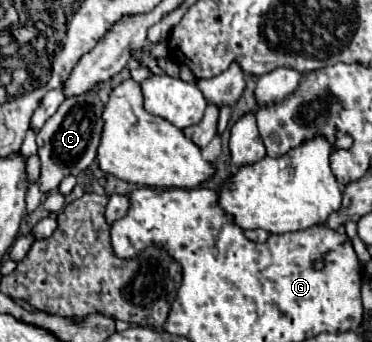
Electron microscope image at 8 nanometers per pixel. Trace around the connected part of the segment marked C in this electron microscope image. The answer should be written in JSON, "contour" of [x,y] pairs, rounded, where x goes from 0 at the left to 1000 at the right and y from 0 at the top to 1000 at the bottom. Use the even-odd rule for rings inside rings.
{"contour":[[[274,243],[242,266],[242,278],[220,278],[220,289],[177,289],[156,325],[124,354],[113,383],[102,389],[102,459],[108,459],[108,558],[134,564],[156,553],[161,529],[183,512],[220,512],[247,471],[258,465],[258,436],[263,436],[263,406],[274,383],[274,289],[263,284],[263,260]]]}

